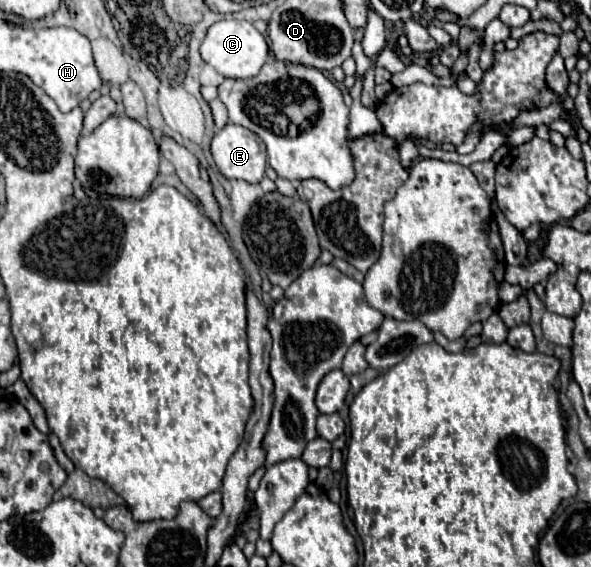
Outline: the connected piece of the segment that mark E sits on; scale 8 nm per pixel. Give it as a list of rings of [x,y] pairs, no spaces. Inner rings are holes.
[[[228,123],[212,139],[212,157],[226,179],[260,183],[266,171],[264,141],[240,125]]]

